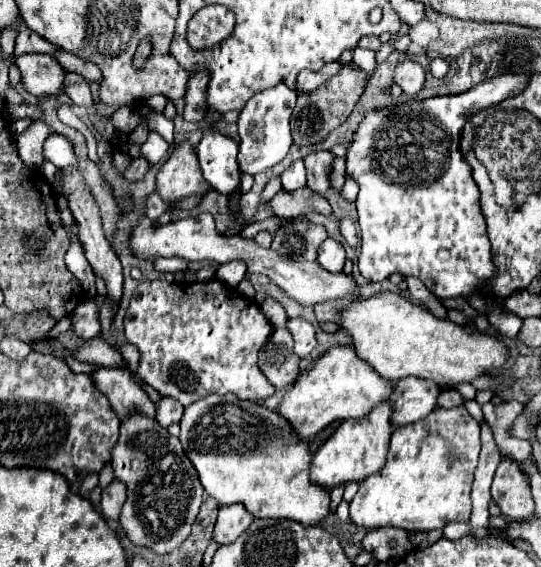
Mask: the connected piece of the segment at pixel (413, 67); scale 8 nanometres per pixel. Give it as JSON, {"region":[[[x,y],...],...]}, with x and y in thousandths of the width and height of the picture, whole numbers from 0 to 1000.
{"region":[[[745,106],[745,109],[738,109],[738,116],[730,123],[730,145],[745,155],[745,162],[763,169],[782,155],[786,123],[767,106]]]}

